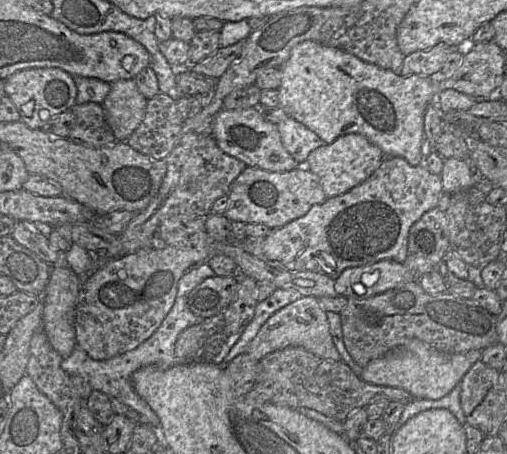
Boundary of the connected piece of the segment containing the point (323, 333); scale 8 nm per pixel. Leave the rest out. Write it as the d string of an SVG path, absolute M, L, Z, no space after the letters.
M302 296L273 313L251 340L246 352L261 360L267 354L288 346L303 347L325 359L341 360L330 333L327 311L317 297Z

